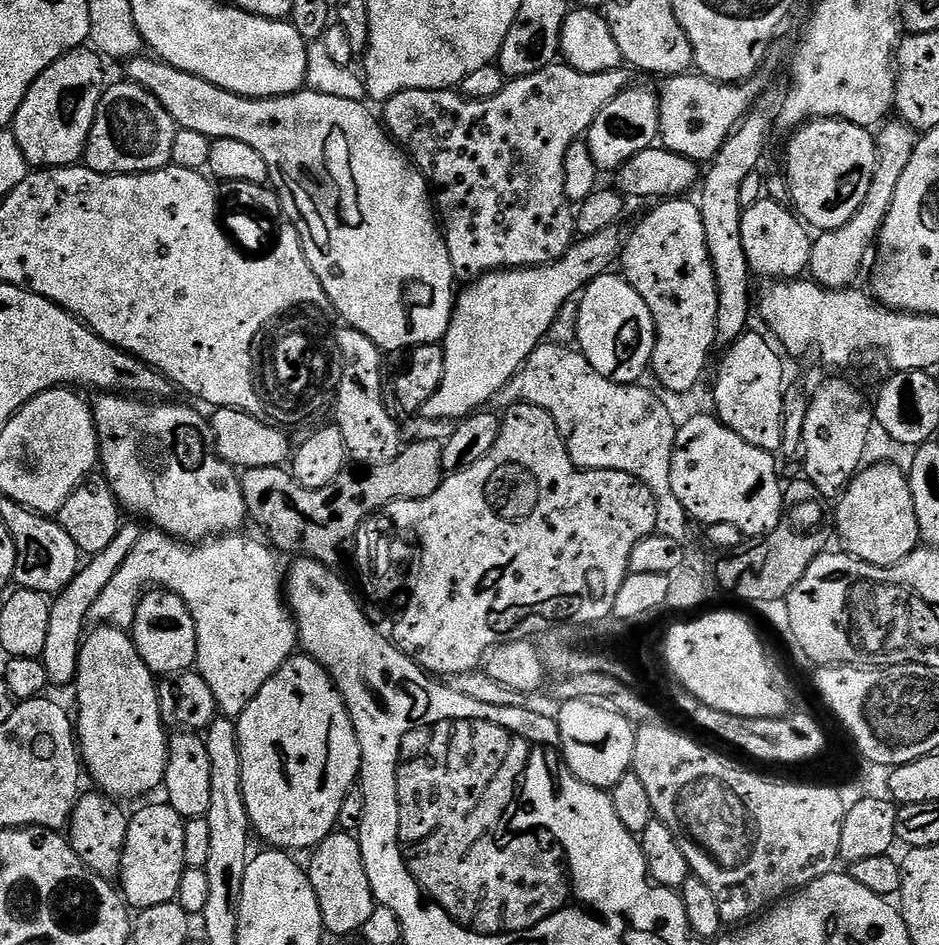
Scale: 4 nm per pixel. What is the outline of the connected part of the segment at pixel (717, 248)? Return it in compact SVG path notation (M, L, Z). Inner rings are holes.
M753 107L729 135L728 141L718 150L715 160L707 165L708 172L706 168L698 188L702 226L706 226L706 250L710 254L718 290L716 348L720 350L727 350L739 336L749 331L748 319L752 314L754 316L754 273L748 266L746 250L742 250L742 182L746 182L746 178L750 178L750 174L761 167L760 159L764 156L764 147L772 132L772 120L774 124L773 113L771 116L766 109L760 107Z

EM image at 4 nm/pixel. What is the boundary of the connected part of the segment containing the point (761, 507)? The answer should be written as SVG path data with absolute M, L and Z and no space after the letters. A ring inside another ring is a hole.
M715 415L692 416L676 430L676 453L670 466L672 493L689 517L701 520L701 525L734 526L745 538L765 536L778 526L786 511L776 459L773 453L742 442Z

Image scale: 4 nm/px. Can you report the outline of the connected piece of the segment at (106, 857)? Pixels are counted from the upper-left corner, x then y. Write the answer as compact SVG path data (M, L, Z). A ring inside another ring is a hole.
M99 790L91 791L85 791L80 799L76 801L76 805L72 811L72 817L68 820L66 839L69 846L74 850L74 854L78 854L78 858L94 874L105 878L116 878L119 877L120 867L122 866L122 854L126 846L126 830L128 829L130 816L127 811L124 813L120 809L123 807L113 797L105 796Z

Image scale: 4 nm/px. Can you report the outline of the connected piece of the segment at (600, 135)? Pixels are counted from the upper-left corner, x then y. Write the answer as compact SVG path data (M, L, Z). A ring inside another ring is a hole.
M633 86L627 88L614 102L607 104L598 118L588 127L586 143L601 173L612 174L622 167L634 154L653 147L660 134L660 102L655 91Z

